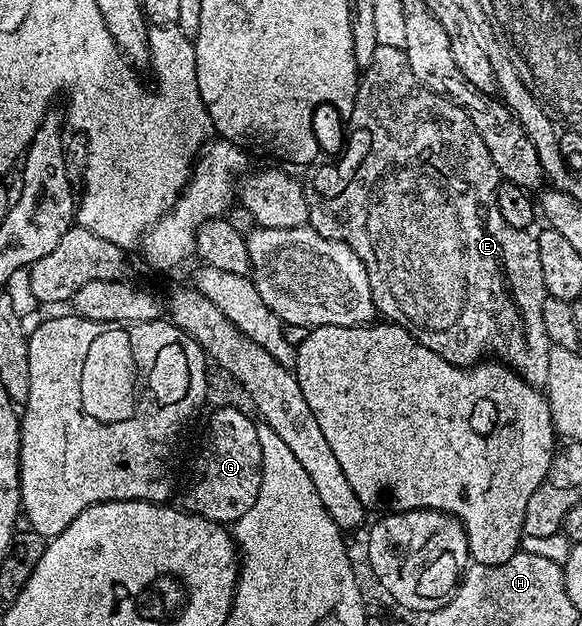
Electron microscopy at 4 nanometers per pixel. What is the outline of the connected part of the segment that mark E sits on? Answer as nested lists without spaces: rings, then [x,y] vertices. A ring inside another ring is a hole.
[[[378,44],[376,52],[372,54],[372,63],[368,63],[368,67],[361,70],[352,115],[345,125],[346,146],[343,147],[338,162],[335,165],[319,164],[314,167],[319,169],[311,168],[311,173],[302,181],[302,190],[310,212],[310,227],[320,231],[328,239],[344,242],[348,247],[352,247],[352,251],[356,251],[356,255],[360,255],[368,271],[377,312],[384,313],[387,322],[406,329],[417,341],[424,343],[428,351],[436,351],[440,359],[448,359],[448,363],[459,367],[476,365],[486,358],[497,359],[501,364],[519,373],[529,385],[545,386],[552,343],[548,339],[548,331],[544,331],[544,299],[548,294],[544,287],[544,274],[540,268],[538,238],[533,232],[508,227],[508,223],[504,223],[504,215],[500,215],[498,206],[498,168],[496,163],[492,163],[492,155],[488,155],[488,147],[484,147],[484,139],[480,139],[480,131],[476,131],[470,114],[454,101],[449,101],[447,97],[424,87],[424,83],[420,83],[420,79],[412,75],[412,67],[408,67],[405,49]]]

